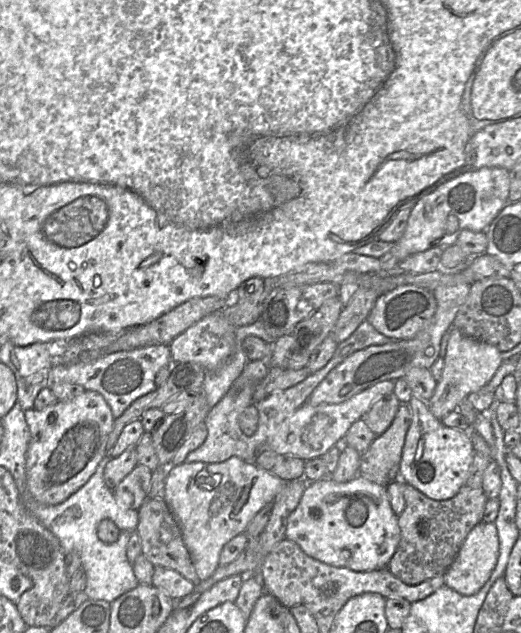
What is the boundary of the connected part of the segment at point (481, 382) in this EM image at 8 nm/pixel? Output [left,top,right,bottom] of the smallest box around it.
[428,327,502,420]

